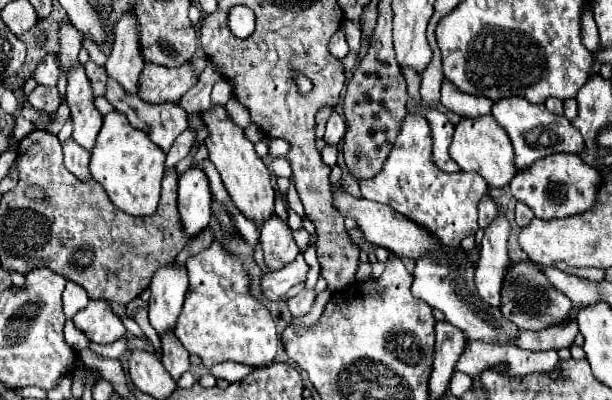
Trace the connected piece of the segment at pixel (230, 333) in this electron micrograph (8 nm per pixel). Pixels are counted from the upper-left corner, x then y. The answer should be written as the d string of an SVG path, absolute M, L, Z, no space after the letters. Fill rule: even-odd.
M213 243L207 251L187 259L187 275L189 275L187 299L183 303L183 315L179 315L179 327L175 327L175 335L183 343L183 347L191 355L201 357L205 367L213 367L223 361L237 361L257 367L269 365L277 353L279 337L269 309L249 295L249 277L243 269L243 263L237 257L231 257L227 251L223 251L219 243Z

